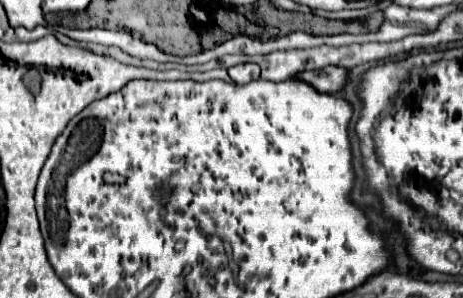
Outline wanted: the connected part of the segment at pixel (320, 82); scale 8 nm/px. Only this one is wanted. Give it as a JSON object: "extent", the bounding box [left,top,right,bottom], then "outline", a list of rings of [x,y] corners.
{"extent":[297,65,349,93],"outline":[[[329,65],[329,67],[317,69],[317,71],[305,71],[297,77],[311,83],[321,93],[337,93],[347,85],[349,71],[343,67],[337,67],[337,65]]]}

